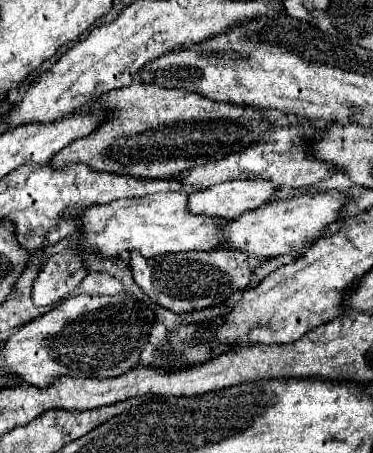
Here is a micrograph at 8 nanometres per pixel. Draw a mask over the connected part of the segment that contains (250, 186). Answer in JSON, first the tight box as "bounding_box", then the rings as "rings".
{"bounding_box":[188,181,274,219],"rings":[[[230,181],[230,183],[220,183],[210,189],[194,191],[188,195],[188,211],[196,215],[206,215],[206,217],[220,217],[220,219],[234,219],[244,211],[252,211],[258,205],[264,205],[266,201],[272,199],[274,187],[270,181]]]}

